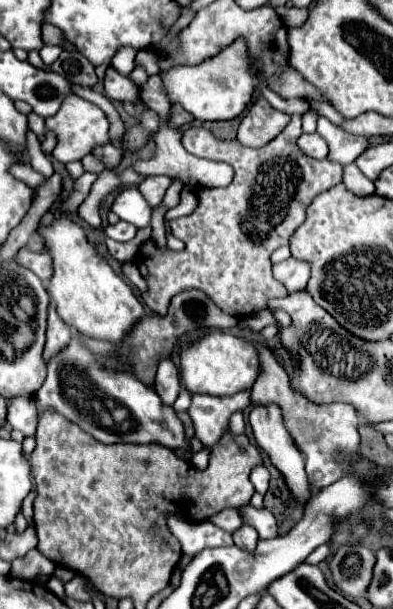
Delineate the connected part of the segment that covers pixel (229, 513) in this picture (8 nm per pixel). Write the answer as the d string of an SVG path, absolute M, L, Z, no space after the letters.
M223 509L221 513L217 513L217 517L215 519L211 519L215 525L219 525L221 529L225 529L225 531L229 531L229 533L235 533L239 527L243 527L243 517L241 517L241 513L239 511L235 511L235 509Z

